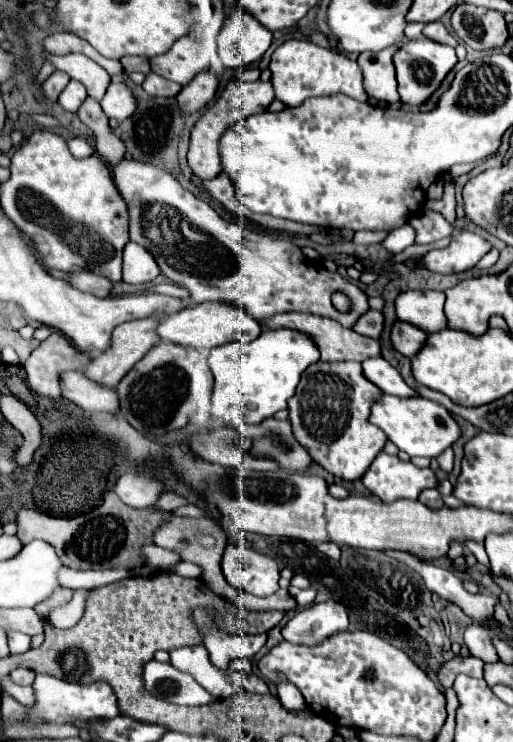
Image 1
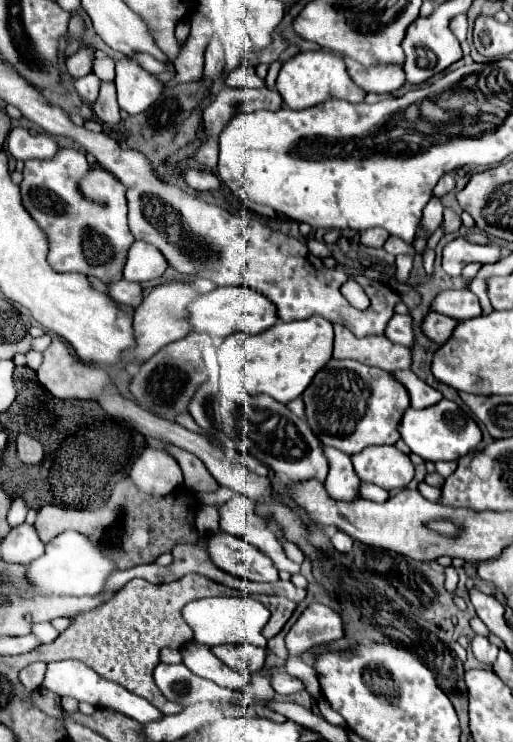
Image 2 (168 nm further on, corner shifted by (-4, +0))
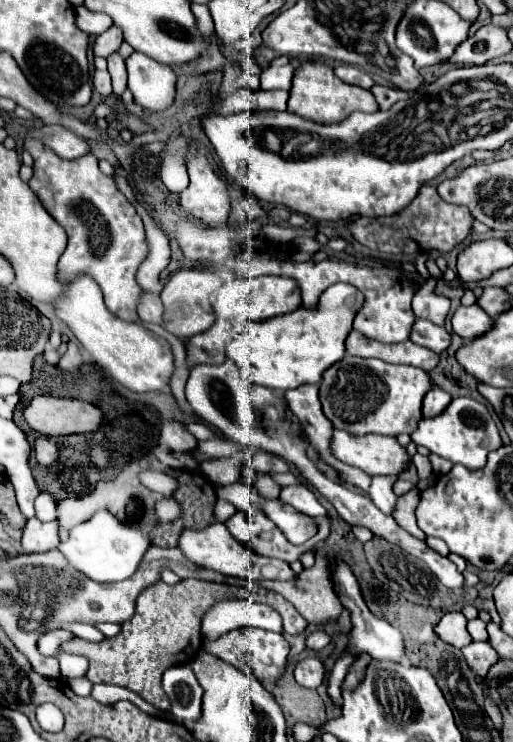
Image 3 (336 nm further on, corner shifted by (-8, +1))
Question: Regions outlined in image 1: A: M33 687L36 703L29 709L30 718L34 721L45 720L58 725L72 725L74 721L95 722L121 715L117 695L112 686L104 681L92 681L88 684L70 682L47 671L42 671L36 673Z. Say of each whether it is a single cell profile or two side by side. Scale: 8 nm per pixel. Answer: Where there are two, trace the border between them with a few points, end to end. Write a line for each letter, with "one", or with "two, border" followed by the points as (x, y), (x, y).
A: one

